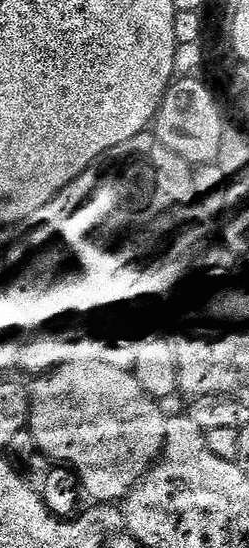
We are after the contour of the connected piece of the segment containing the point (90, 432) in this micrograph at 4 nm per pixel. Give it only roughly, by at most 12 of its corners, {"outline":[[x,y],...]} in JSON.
{"outline":[[63,365],[28,434],[94,504],[124,501],[165,448],[128,370]]}

